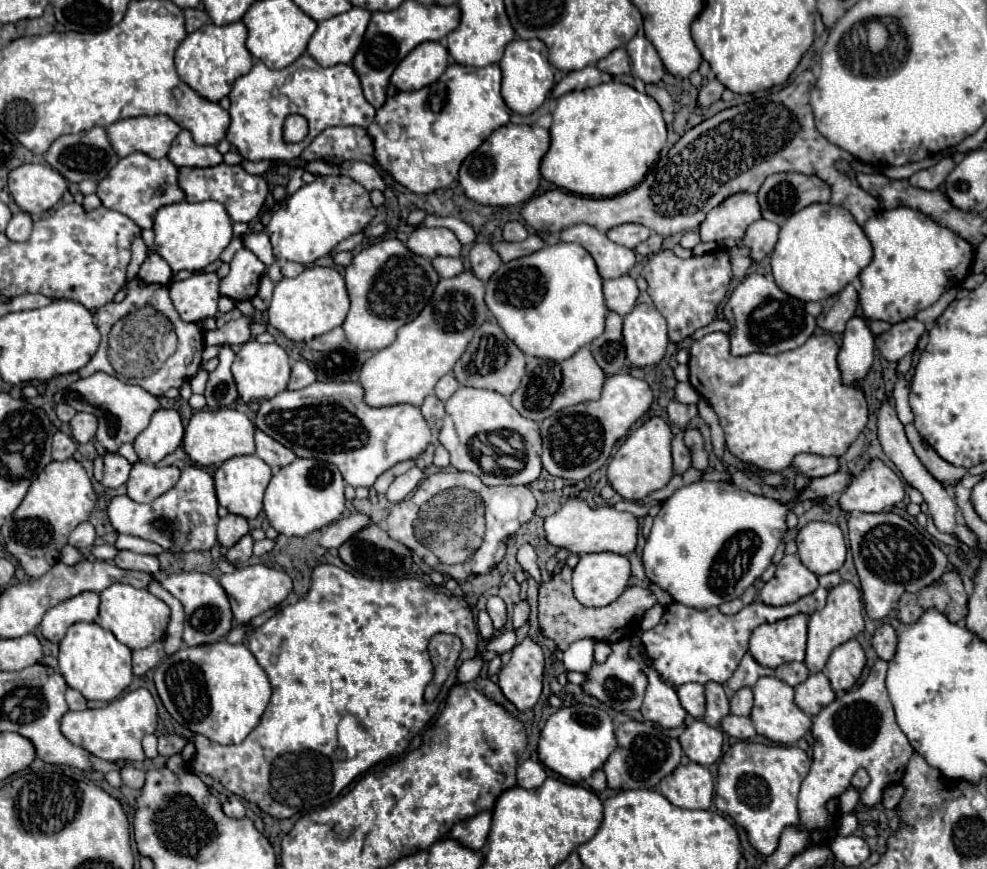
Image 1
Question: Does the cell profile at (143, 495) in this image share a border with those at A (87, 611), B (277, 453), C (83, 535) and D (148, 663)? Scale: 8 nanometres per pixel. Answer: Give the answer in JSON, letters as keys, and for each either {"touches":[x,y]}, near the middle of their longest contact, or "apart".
{"A":"apart","B":"apart","C":"apart","D":"apart"}

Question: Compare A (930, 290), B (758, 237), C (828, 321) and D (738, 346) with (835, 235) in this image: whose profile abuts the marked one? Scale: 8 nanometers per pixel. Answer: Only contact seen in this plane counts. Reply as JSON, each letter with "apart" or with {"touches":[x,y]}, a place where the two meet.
{"A":{"touches":[871,246]},"B":{"touches":[776,242]},"C":{"touches":[836,293]},"D":{"touches":[788,293]}}

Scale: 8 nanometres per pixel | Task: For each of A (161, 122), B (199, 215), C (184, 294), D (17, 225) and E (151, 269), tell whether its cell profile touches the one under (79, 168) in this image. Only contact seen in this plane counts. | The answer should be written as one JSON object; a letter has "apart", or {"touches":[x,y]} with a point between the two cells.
{"A":{"touches":[110,144]},"B":"apart","C":"apart","D":"apart","E":"apart"}

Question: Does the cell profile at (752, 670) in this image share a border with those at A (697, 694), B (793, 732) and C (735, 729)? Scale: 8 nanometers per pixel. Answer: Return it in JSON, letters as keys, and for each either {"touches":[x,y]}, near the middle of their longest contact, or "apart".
{"A":"apart","B":{"touches":[760,678]},"C":"apart"}

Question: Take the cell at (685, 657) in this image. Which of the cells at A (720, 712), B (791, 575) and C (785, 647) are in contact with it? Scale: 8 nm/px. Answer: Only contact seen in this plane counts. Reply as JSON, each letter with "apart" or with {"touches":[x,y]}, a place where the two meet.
{"A":{"touches":[715,681]},"B":{"touches":[787,603]},"C":{"touches":[771,623]}}

